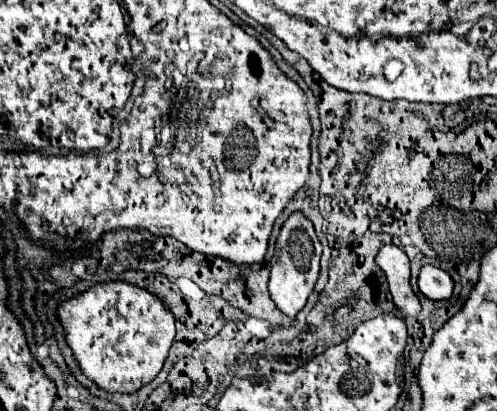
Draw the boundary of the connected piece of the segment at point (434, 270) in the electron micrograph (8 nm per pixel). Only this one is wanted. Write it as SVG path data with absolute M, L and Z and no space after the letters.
M423 265L417 279L419 291L431 299L431 301L443 301L449 299L453 293L453 279L439 267Z

